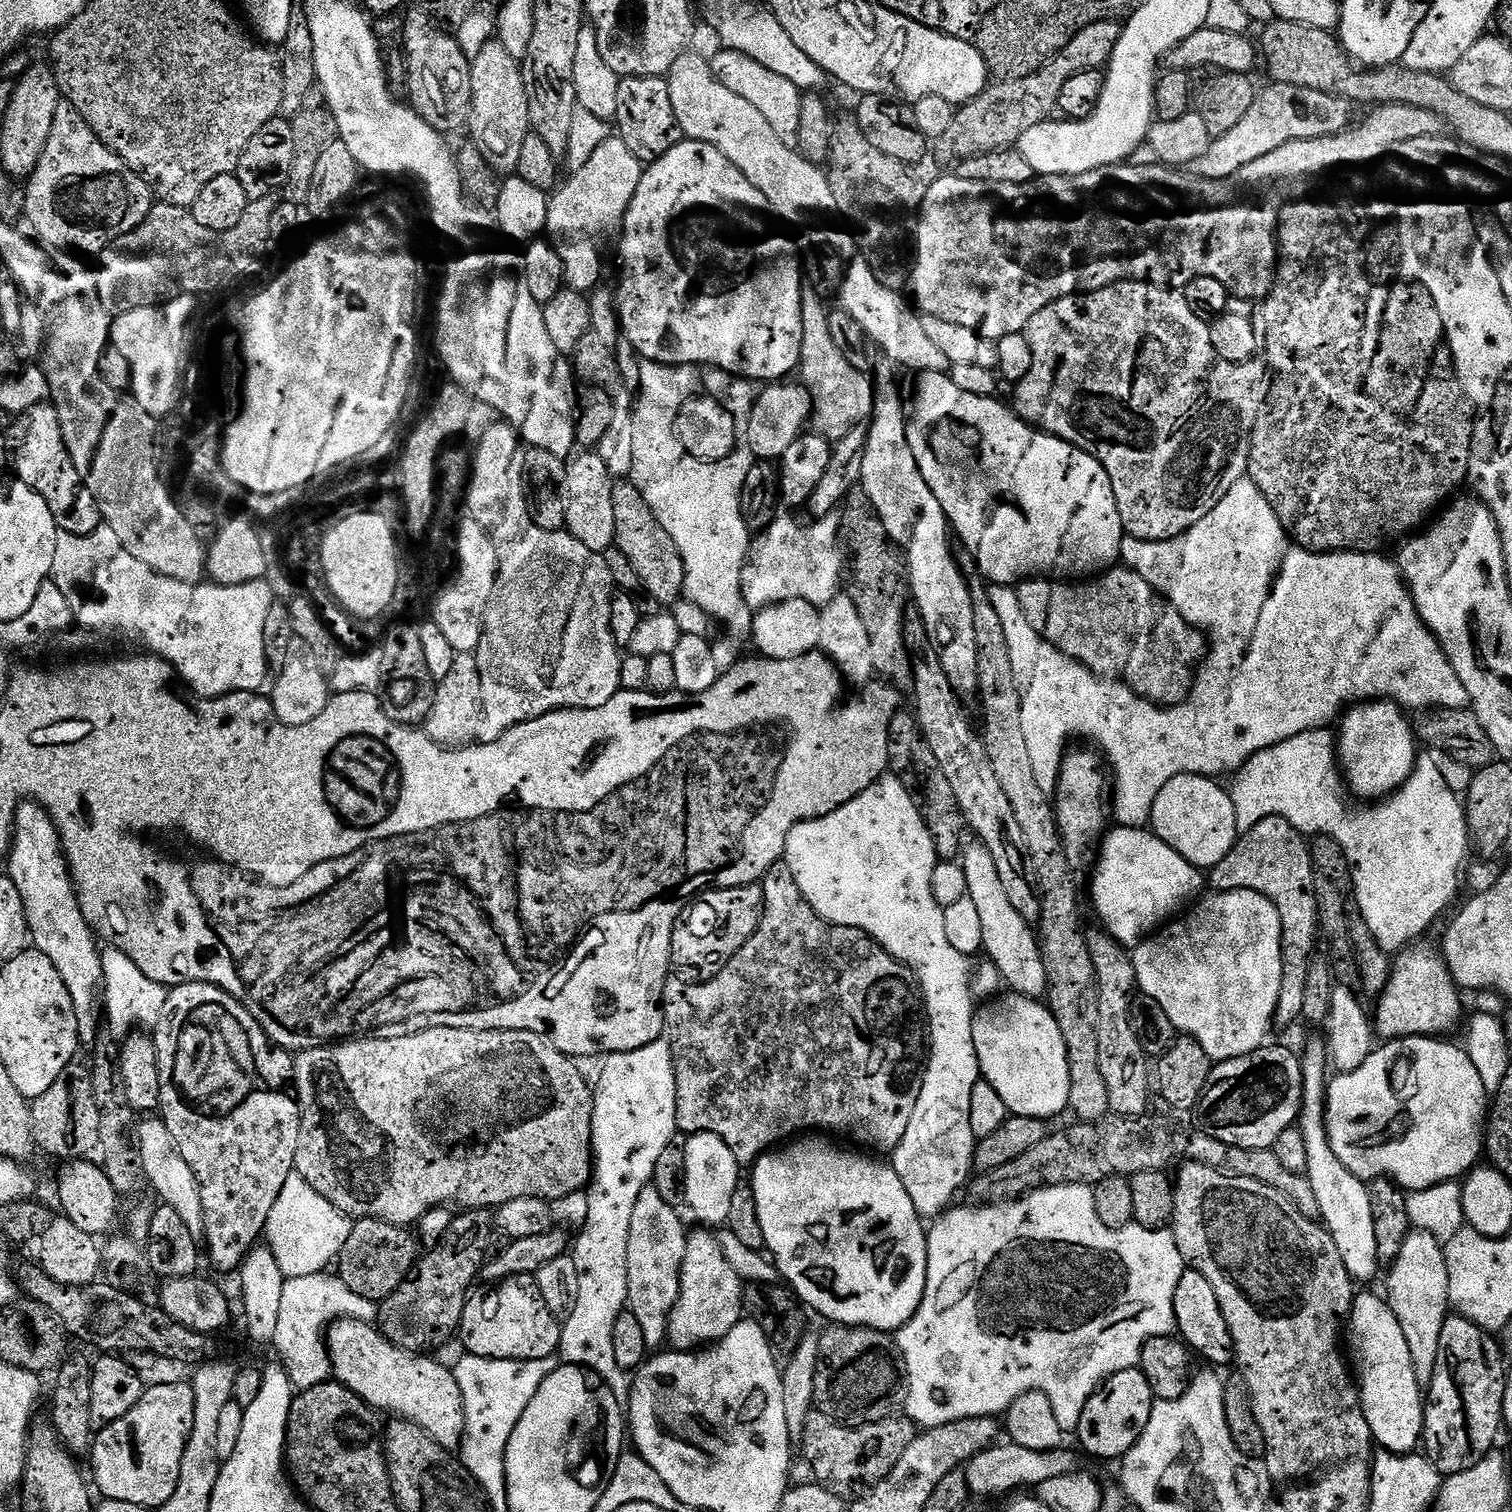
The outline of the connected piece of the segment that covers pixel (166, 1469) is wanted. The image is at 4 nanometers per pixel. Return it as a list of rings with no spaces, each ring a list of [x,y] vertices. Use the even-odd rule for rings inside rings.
[[[184,1382],[184,1384],[156,1384],[153,1386],[153,1388],[152,1386],[145,1387],[141,1400],[138,1401],[138,1403],[134,1405],[133,1408],[130,1409],[130,1411],[127,1414],[125,1414],[124,1417],[118,1418],[118,1420],[114,1421],[112,1425],[106,1425],[105,1428],[101,1428],[99,1429],[99,1431],[95,1433],[94,1439],[92,1441],[92,1450],[90,1453],[90,1461],[92,1460],[92,1476],[93,1476],[93,1477],[91,1476],[91,1479],[94,1481],[94,1484],[95,1484],[94,1479],[96,1479],[96,1484],[98,1487],[100,1487],[101,1492],[99,1495],[106,1500],[117,1500],[118,1502],[134,1502],[134,1506],[146,1506],[150,1510],[159,1510],[160,1507],[162,1507],[166,1502],[170,1502],[170,1494],[174,1494],[174,1490],[178,1490],[178,1474],[182,1470],[182,1454],[186,1450],[186,1442],[190,1438],[190,1430],[192,1429],[193,1426],[194,1426],[194,1392],[192,1390],[191,1383]]]

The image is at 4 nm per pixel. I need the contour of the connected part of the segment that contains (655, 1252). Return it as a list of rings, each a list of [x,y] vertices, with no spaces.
[[[646,1187],[638,1194],[638,1202],[634,1205],[634,1215],[630,1218],[630,1246],[626,1250],[626,1282],[628,1283],[627,1311],[638,1318],[642,1326],[642,1335],[646,1338],[649,1349],[656,1350],[668,1339],[668,1316],[674,1310],[680,1293],[680,1271],[686,1250],[686,1227],[680,1221],[681,1213],[671,1208],[658,1194],[654,1187]]]

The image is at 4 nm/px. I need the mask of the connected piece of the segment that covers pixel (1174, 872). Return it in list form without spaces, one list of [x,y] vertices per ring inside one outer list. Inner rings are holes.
[[[1113,827],[1099,845],[1094,868],[1095,864],[1092,904],[1104,923],[1103,931],[1129,950],[1143,943],[1158,926],[1183,913],[1206,888],[1205,873],[1148,828]]]

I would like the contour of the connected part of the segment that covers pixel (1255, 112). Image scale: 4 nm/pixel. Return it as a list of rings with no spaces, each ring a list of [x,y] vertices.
[[[1269,83],[1269,88],[1261,87],[1254,98],[1254,106],[1238,126],[1226,130],[1226,134],[1215,137],[1212,145],[1200,158],[1190,165],[1191,171],[1203,180],[1225,180],[1242,166],[1254,162],[1254,158],[1262,158],[1262,154],[1270,154],[1270,150],[1278,150],[1278,146],[1286,146],[1286,142],[1310,142],[1314,138],[1333,136],[1353,123],[1354,105],[1334,94],[1322,94],[1322,90],[1310,90],[1306,86],[1290,86],[1289,84]]]

